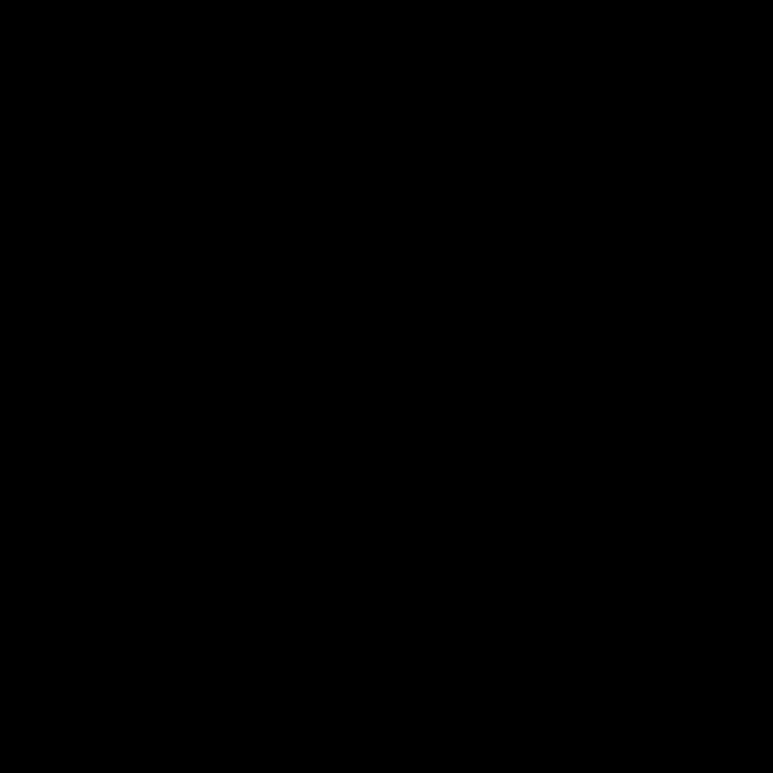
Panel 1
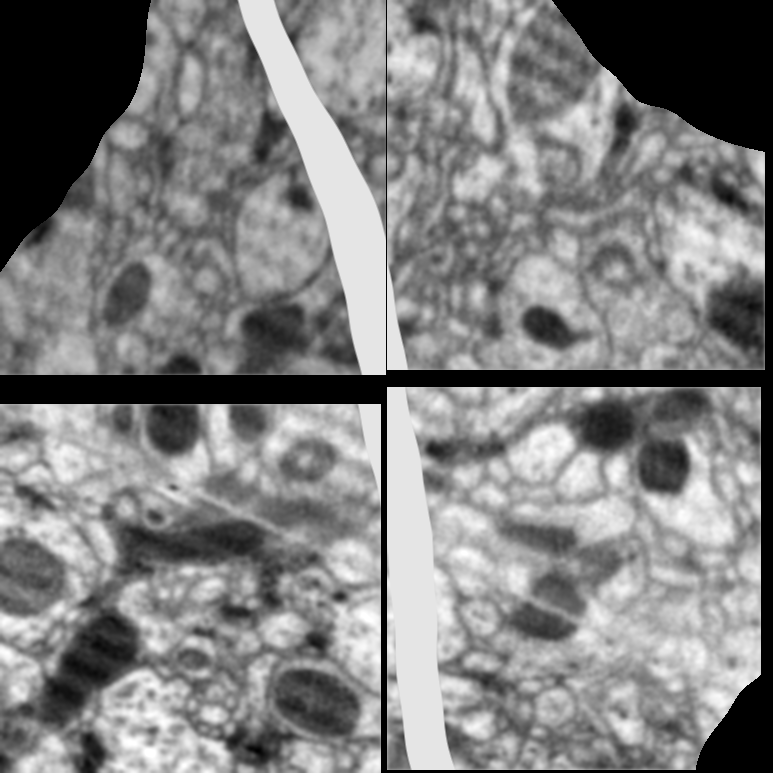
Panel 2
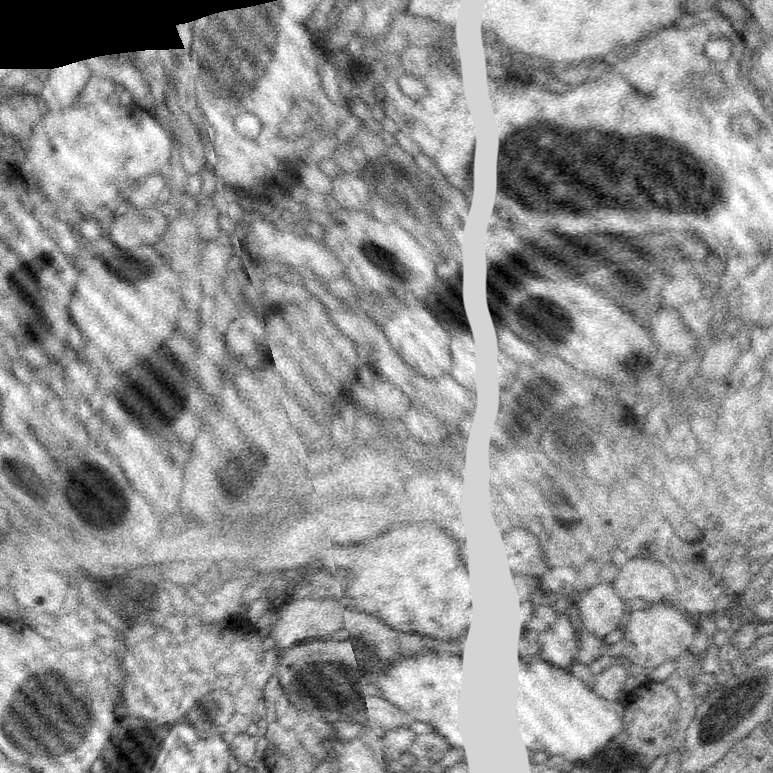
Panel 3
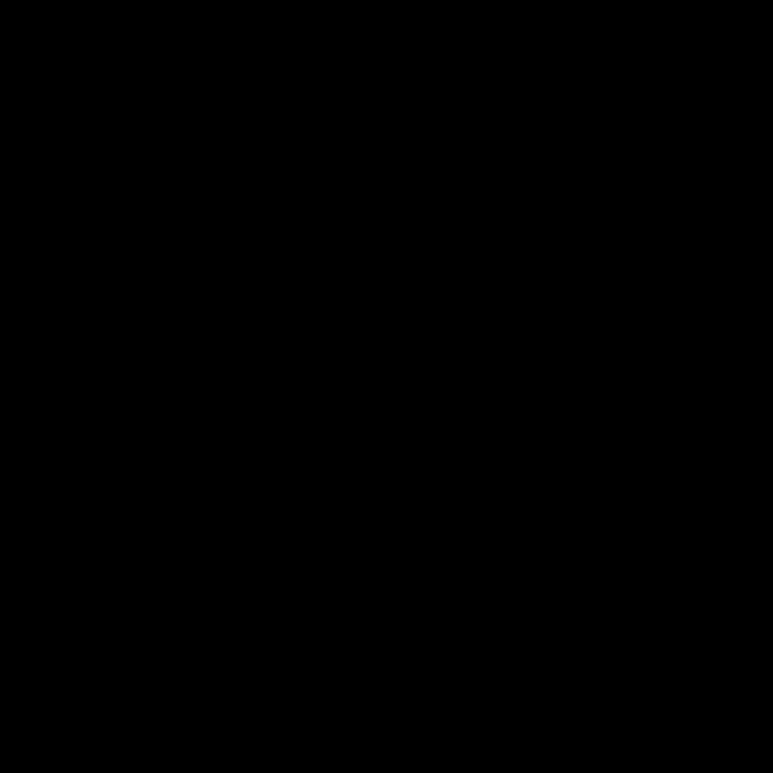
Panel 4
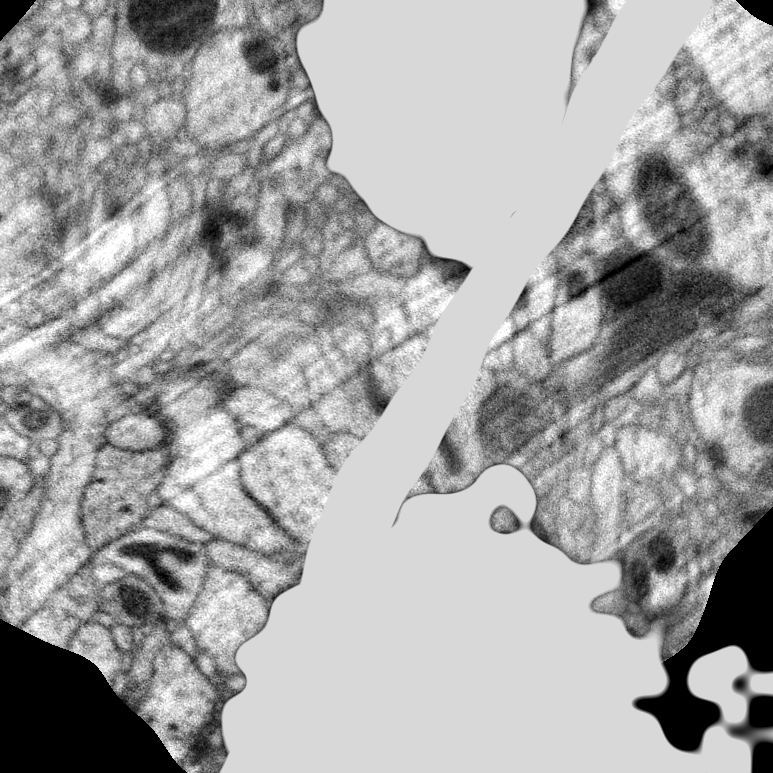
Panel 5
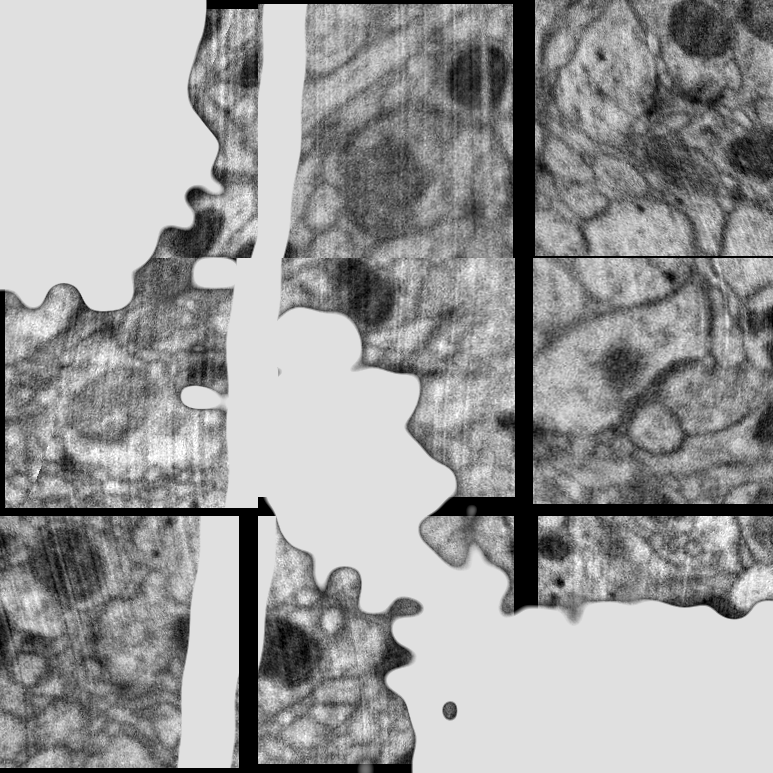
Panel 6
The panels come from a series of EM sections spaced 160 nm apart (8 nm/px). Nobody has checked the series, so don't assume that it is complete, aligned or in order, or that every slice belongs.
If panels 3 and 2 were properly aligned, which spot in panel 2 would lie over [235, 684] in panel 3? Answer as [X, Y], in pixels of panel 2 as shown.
[225, 648]

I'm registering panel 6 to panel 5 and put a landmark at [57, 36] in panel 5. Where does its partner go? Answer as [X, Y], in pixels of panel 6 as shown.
[380, 717]

